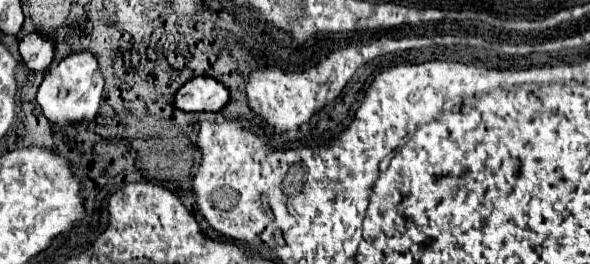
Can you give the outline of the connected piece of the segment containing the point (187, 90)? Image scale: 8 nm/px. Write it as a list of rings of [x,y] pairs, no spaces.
[[[194,77],[188,83],[184,83],[176,97],[174,107],[186,113],[196,111],[220,111],[228,103],[228,89],[218,81],[212,81],[212,77]]]

